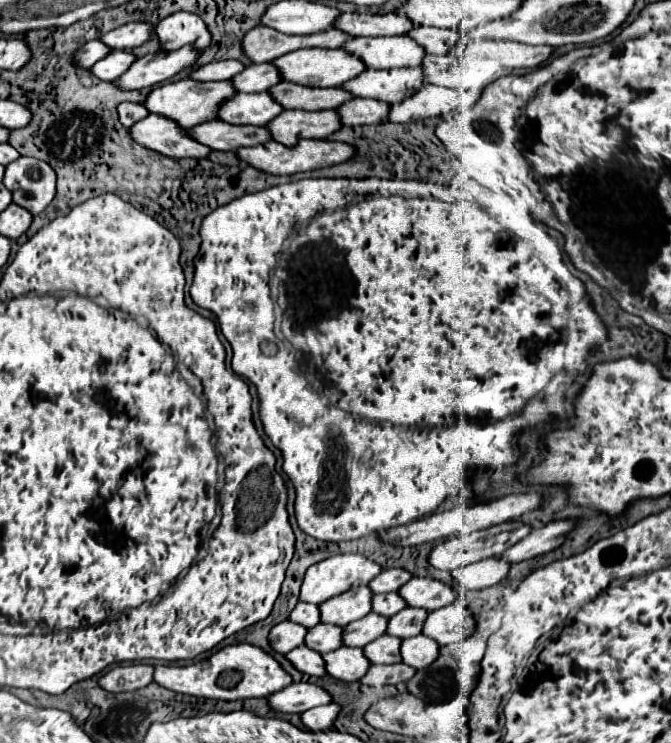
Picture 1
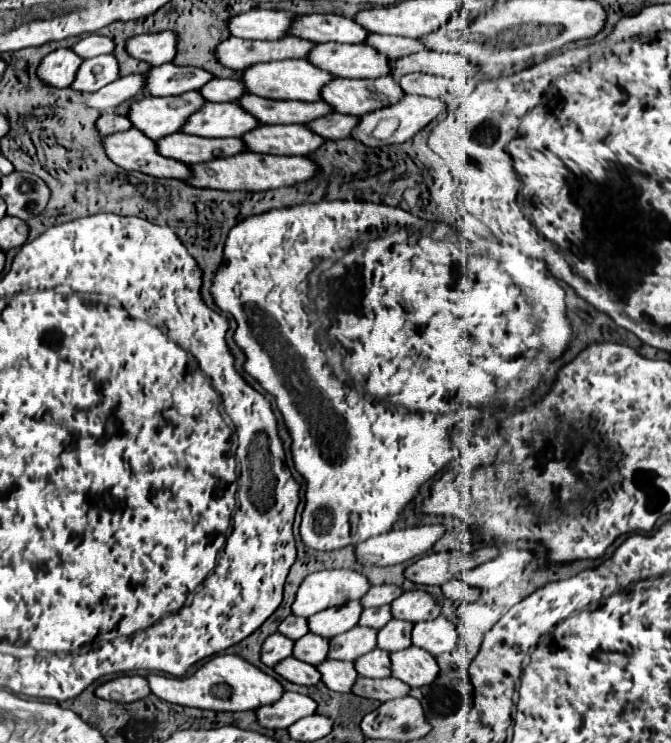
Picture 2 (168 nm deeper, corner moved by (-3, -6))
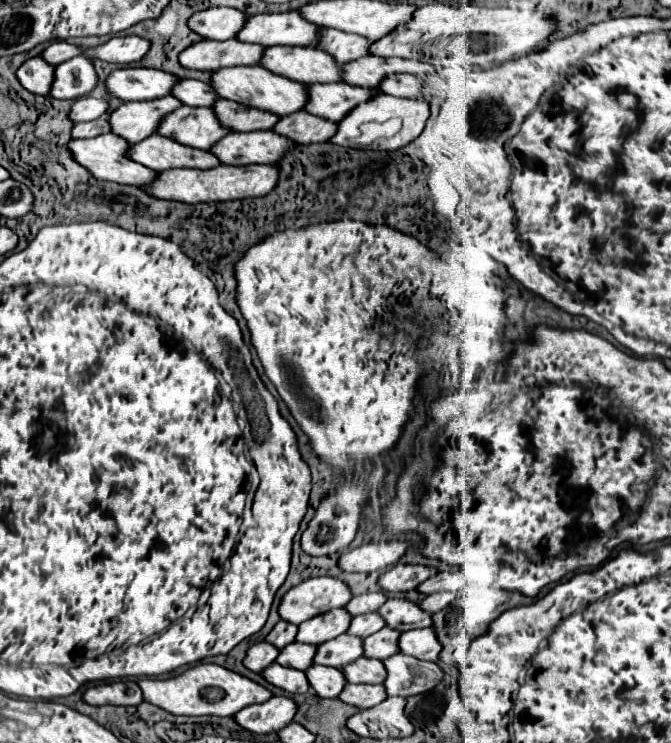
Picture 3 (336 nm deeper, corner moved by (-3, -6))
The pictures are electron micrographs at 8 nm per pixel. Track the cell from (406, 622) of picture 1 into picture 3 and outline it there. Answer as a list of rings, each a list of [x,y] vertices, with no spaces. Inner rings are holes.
[[[384,626],[380,632],[364,640],[364,656],[378,658],[378,660],[390,658],[392,654],[398,652],[398,638],[400,638],[400,632]]]

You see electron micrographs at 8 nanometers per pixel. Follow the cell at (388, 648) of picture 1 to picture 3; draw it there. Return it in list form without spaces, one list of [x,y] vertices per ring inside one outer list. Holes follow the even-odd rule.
[[[366,656],[344,666],[342,672],[350,684],[382,684],[386,678],[384,664],[380,660],[366,658]]]

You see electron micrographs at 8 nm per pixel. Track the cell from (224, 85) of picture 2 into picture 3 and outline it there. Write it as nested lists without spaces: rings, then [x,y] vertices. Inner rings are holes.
[[[198,80],[176,82],[176,86],[172,86],[172,96],[184,106],[212,106],[218,98],[210,84]]]

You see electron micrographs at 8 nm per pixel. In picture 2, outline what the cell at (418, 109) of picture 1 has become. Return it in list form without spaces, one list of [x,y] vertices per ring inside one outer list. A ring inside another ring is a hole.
[[[406,94],[398,104],[382,108],[382,110],[374,110],[374,112],[362,116],[360,124],[356,126],[354,138],[364,142],[366,146],[380,146],[380,144],[394,144],[394,142],[400,144],[400,142],[410,140],[418,130],[422,130],[430,120],[434,120],[442,112],[444,112],[444,102],[442,100],[428,98],[428,96],[416,96],[416,94]]]

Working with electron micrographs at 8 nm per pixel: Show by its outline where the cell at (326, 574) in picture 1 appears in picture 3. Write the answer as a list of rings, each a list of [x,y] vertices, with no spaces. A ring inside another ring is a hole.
[[[308,578],[298,586],[290,588],[280,602],[278,614],[282,620],[300,624],[312,616],[324,614],[332,608],[342,608],[350,602],[352,592],[342,580],[336,578]]]

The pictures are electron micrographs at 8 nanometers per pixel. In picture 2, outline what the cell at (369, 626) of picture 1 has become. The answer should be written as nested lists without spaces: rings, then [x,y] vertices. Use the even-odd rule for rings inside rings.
[[[354,626],[352,630],[338,634],[330,640],[330,652],[328,658],[334,660],[356,660],[364,656],[366,652],[376,648],[376,634],[378,630],[372,630],[368,626]]]

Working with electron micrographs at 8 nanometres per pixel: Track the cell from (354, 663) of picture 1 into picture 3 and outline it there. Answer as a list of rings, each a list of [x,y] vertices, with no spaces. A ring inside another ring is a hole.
[[[314,664],[306,670],[306,678],[318,698],[336,698],[346,686],[346,678],[338,668]]]

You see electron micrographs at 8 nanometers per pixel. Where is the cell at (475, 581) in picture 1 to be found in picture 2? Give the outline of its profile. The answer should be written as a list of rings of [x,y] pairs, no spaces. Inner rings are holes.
[[[460,578],[446,582],[442,586],[442,592],[444,592],[444,596],[448,596],[452,600],[462,600],[462,602],[474,602],[474,600],[478,600],[484,594],[482,588],[470,588]]]

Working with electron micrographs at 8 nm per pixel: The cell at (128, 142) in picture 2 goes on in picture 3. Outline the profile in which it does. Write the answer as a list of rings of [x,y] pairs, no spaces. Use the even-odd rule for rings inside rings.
[[[112,132],[96,136],[96,138],[88,138],[88,140],[70,140],[68,142],[68,150],[70,150],[72,158],[76,158],[76,162],[80,162],[80,166],[84,166],[98,180],[116,182],[116,184],[130,184],[130,186],[144,186],[144,184],[152,182],[152,178],[156,178],[156,172],[150,168],[144,168],[138,162],[128,160],[126,158],[128,148],[130,148],[130,144],[124,142],[124,138],[114,136]]]

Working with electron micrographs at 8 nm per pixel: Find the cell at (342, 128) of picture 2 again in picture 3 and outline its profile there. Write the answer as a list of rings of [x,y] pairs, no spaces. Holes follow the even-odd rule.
[[[300,110],[296,114],[288,114],[280,118],[272,130],[292,140],[294,144],[314,144],[314,142],[328,142],[336,134],[338,126],[332,124],[330,120]]]

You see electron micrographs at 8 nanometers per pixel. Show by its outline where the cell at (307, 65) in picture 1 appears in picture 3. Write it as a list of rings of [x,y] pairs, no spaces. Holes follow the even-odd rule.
[[[236,66],[236,68],[214,70],[210,84],[214,86],[214,90],[220,98],[226,98],[226,100],[250,106],[250,108],[258,108],[258,110],[264,110],[264,112],[272,112],[280,118],[302,110],[308,102],[304,84],[276,76],[268,70],[264,70],[262,66]]]

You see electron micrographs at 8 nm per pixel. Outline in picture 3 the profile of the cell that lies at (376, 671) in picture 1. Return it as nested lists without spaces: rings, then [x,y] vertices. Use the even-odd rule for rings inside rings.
[[[346,684],[344,690],[338,694],[338,698],[346,704],[352,704],[360,710],[370,708],[380,704],[386,694],[384,694],[384,686],[376,684],[376,686],[366,686],[366,684]]]

